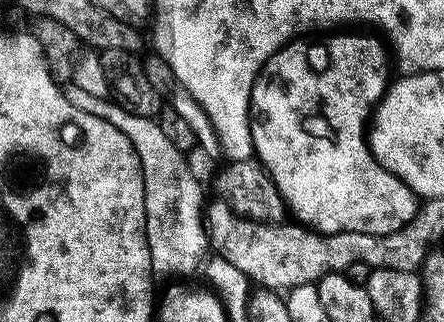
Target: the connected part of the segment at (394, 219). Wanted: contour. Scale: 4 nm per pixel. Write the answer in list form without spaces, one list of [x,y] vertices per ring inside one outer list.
[[[335,32],[332,38],[323,38],[320,42],[303,42],[307,40],[291,40],[288,41],[286,46],[281,47],[281,49],[276,52],[272,58],[268,60],[264,66],[259,70],[259,75],[257,76],[257,80],[253,84],[253,88],[251,89],[251,131],[253,132],[253,144],[255,145],[255,153],[254,157],[258,159],[258,161],[262,162],[263,167],[265,169],[271,171],[271,178],[278,184],[279,190],[282,192],[282,196],[287,201],[288,209],[290,213],[295,214],[294,221],[296,223],[302,224],[312,230],[317,230],[321,234],[336,234],[337,232],[365,232],[366,234],[392,234],[393,232],[397,232],[401,229],[405,224],[409,224],[411,220],[413,220],[415,214],[417,214],[421,207],[421,202],[416,195],[405,192],[404,184],[397,176],[393,176],[389,171],[378,162],[373,156],[373,152],[371,151],[371,147],[369,145],[369,134],[364,127],[368,125],[369,119],[372,117],[373,111],[382,101],[384,94],[387,93],[389,82],[383,79],[383,77],[387,74],[387,66],[383,61],[387,58],[387,50],[383,47],[383,42],[379,38],[374,38],[371,34],[343,34],[347,32]]]

